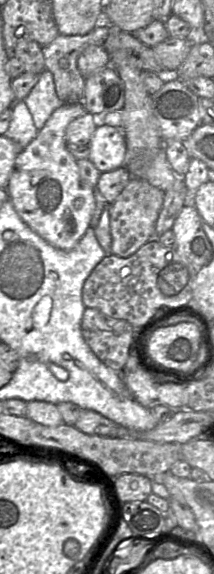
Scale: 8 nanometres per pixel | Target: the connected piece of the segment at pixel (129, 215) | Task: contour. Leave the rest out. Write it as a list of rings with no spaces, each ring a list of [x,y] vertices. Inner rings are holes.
[[[131,177],[118,198],[109,205],[112,236],[111,253],[128,258],[155,236],[155,227],[165,198],[165,192],[147,180]]]

